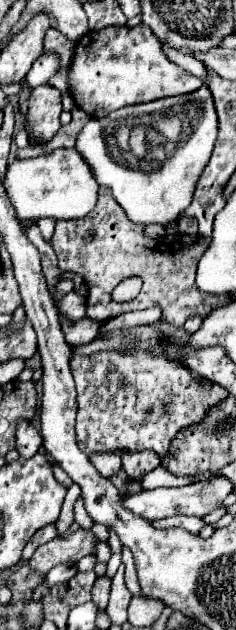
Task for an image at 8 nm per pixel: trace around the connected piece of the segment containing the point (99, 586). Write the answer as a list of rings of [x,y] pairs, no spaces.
[[[98,578],[98,580],[94,582],[94,586],[92,586],[92,602],[94,602],[100,610],[104,610],[106,604],[108,604],[110,584],[112,584],[110,578]]]

